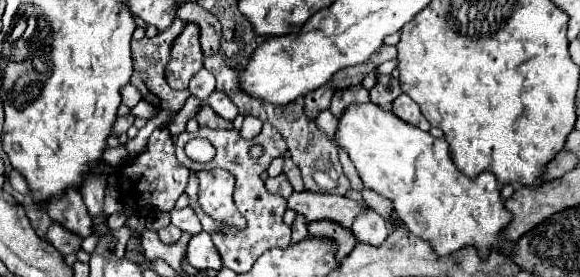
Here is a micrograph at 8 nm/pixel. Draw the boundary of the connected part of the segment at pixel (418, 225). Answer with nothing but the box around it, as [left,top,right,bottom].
[335,102,515,260]

